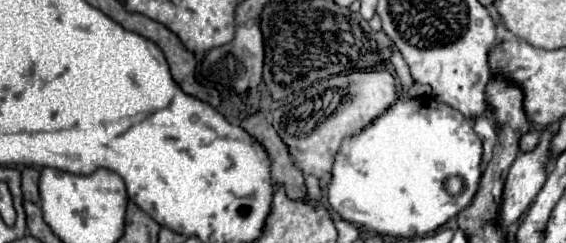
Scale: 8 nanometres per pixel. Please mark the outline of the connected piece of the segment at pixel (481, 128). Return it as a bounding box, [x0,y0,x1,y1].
[475,116,497,168]

